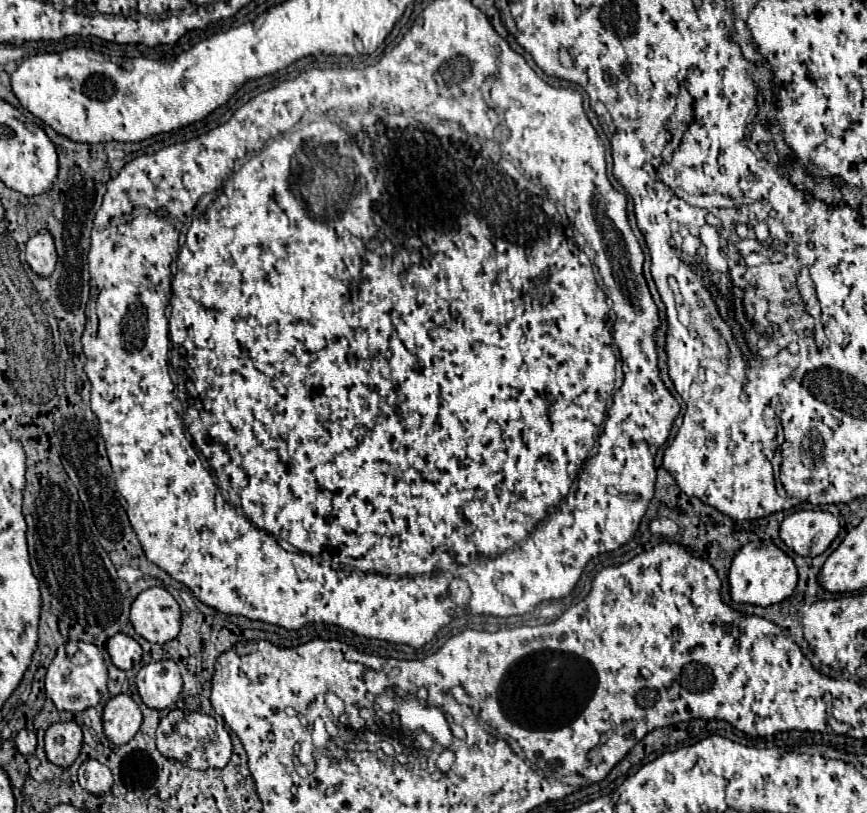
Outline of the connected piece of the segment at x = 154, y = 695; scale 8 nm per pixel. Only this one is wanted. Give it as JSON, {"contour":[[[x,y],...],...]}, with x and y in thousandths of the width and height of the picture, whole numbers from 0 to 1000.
{"contour":[[[197,811],[167,818],[158,828],[156,840],[165,865],[181,875],[202,867],[211,845],[206,820]]]}

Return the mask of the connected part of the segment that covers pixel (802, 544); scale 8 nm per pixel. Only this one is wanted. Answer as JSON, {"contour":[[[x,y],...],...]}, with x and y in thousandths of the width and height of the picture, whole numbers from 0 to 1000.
{"contour":[[[917,629],[901,643],[899,661],[919,683],[947,683],[968,656],[968,641],[956,629]]]}

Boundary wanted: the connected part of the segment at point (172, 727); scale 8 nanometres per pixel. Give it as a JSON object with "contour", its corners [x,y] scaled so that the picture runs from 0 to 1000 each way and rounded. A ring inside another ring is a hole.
{"contour":[[[195,875],[190,884],[186,884],[181,897],[181,921],[188,931],[202,934],[218,946],[239,948],[239,946],[257,946],[266,934],[266,907],[257,892],[253,892],[243,879],[236,877],[218,877],[218,875]]]}

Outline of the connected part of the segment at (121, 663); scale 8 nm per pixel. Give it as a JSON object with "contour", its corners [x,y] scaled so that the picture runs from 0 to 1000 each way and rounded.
{"contour":[[[142,779],[130,781],[123,788],[123,801],[133,820],[137,823],[151,823],[153,818],[163,815],[163,793],[149,781],[142,781]]]}

